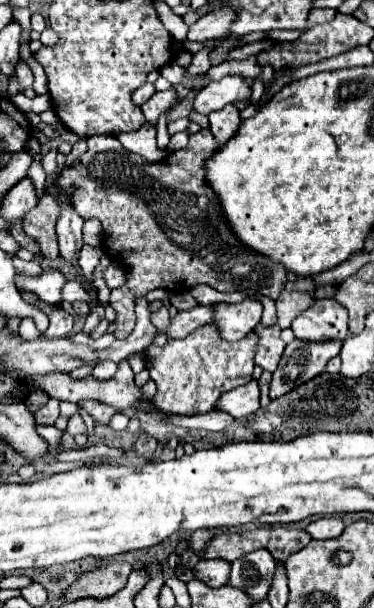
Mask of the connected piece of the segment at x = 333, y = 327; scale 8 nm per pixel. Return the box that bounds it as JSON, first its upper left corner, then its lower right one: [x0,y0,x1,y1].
[292,298,348,342]

